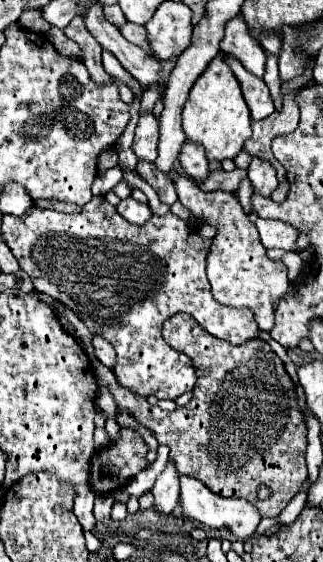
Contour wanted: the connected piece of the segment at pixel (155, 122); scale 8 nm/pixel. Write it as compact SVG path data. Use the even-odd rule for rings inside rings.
M145 111L139 117L133 151L139 159L157 159L157 141L159 141L159 119L153 111Z

